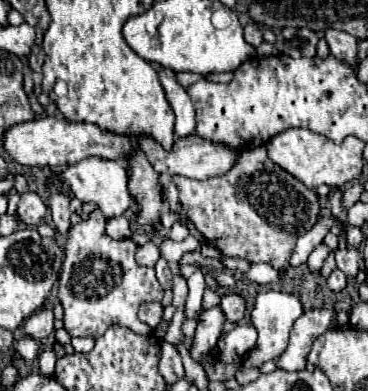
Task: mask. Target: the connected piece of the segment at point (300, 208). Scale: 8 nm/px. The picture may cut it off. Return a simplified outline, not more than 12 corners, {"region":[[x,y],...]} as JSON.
{"region":[[244,151],[226,175],[176,175],[182,213],[226,257],[278,273],[318,193]]}

